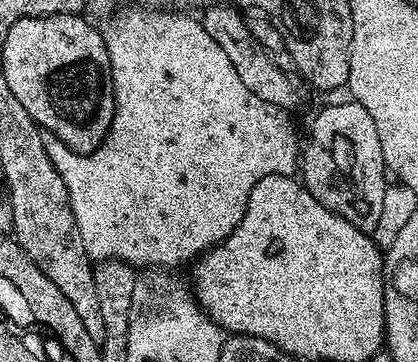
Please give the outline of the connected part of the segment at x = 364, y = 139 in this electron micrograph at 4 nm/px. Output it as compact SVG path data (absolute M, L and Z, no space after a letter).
M355 99L328 105L312 121L308 146L302 149L302 183L330 211L354 223L372 235L381 216L383 193L386 188L386 166L382 143L378 143L378 127L370 119L370 111Z

